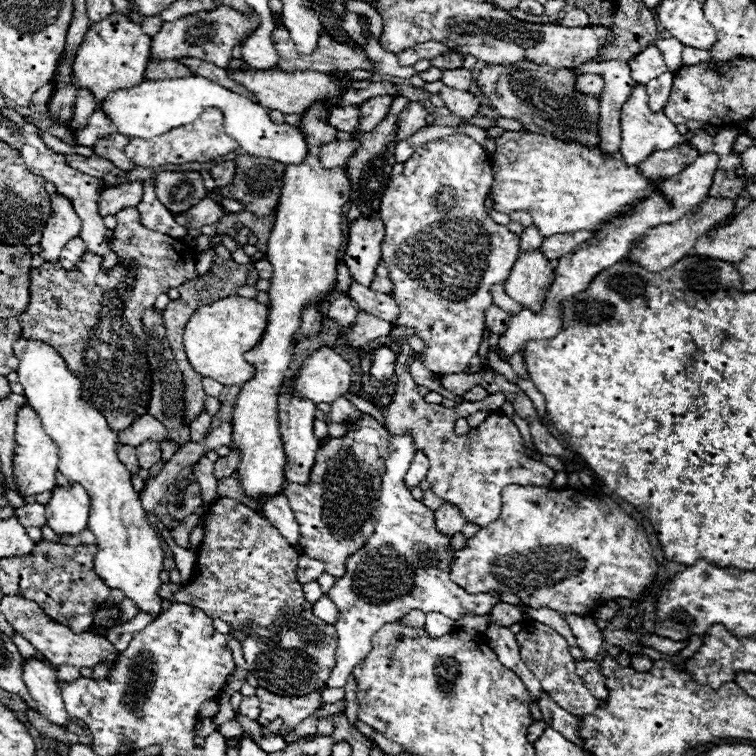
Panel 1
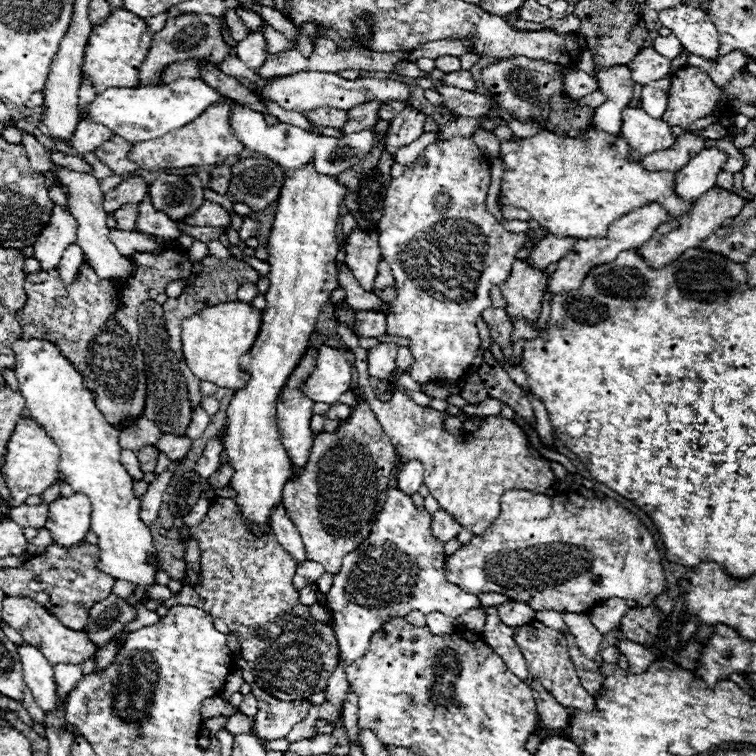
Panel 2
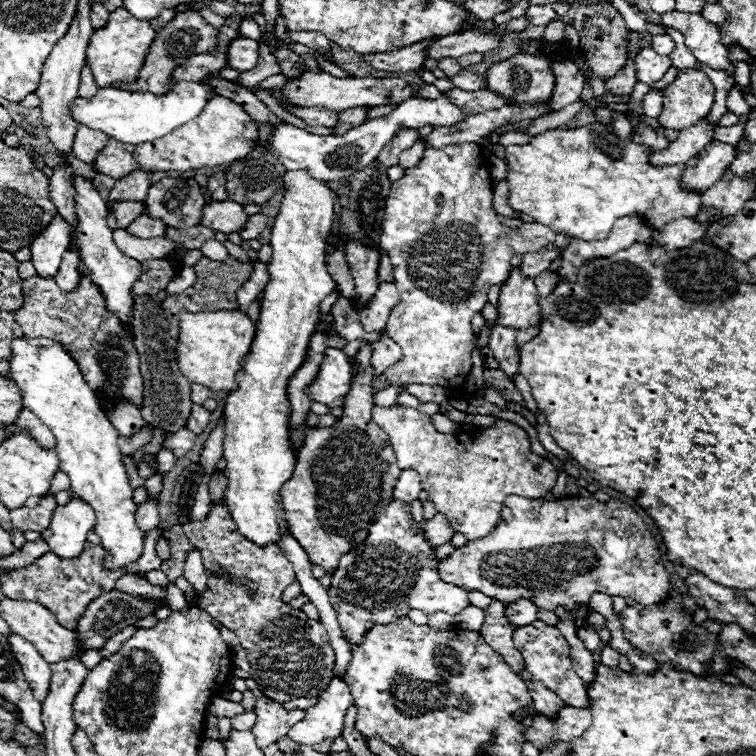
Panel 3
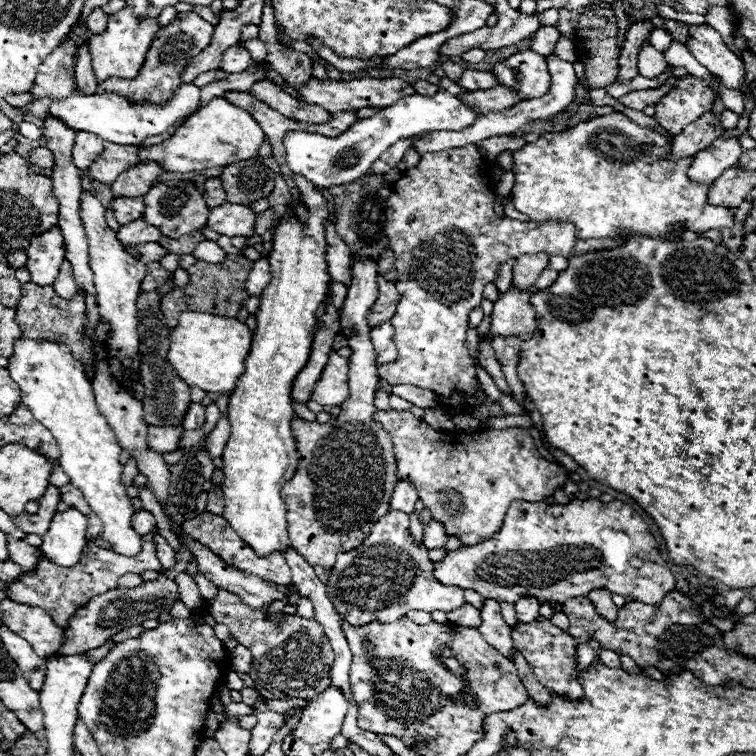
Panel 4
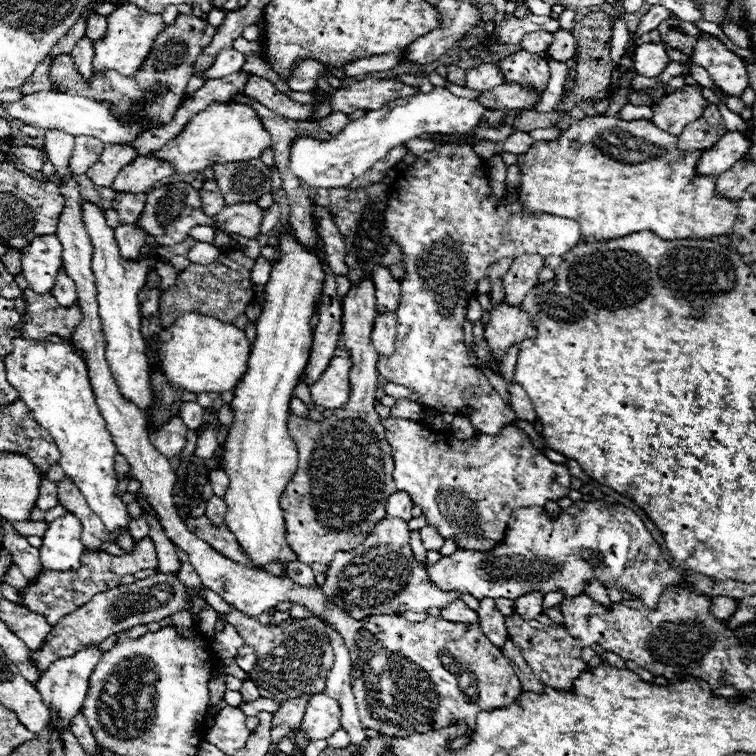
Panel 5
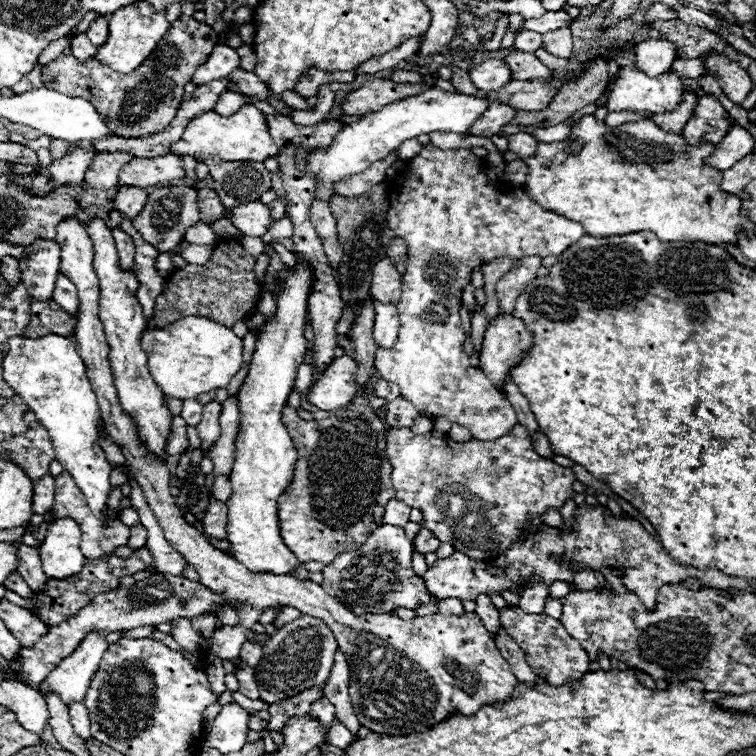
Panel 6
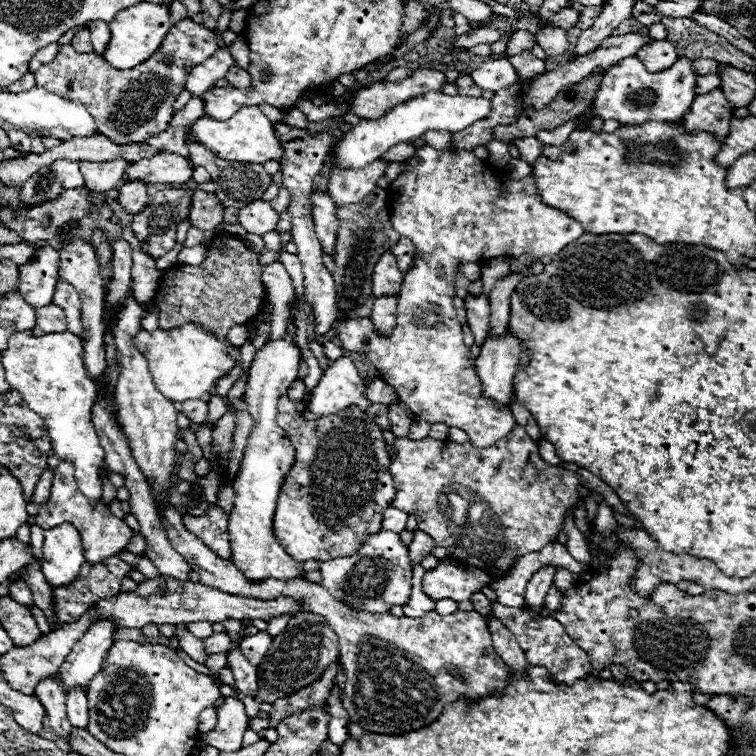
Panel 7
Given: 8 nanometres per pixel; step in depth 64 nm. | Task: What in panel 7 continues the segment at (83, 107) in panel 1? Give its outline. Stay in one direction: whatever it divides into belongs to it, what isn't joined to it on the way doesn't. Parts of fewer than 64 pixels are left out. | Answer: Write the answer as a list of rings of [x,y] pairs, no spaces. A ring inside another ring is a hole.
[[[82,28],[80,32],[76,32],[74,40],[72,40],[72,46],[78,50],[78,52],[94,52],[92,44],[90,44],[90,32],[88,28]]]

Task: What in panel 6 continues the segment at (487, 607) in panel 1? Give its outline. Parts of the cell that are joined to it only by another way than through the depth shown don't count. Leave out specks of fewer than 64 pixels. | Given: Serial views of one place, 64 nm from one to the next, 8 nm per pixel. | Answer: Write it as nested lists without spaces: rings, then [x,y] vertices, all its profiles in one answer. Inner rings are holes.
[[[380,526],[356,552],[338,554],[332,564],[324,566],[322,574],[322,588],[340,598],[340,602],[344,602],[344,606],[348,606],[354,614],[384,614],[392,612],[394,608],[414,610],[418,602],[438,602],[438,598],[426,590],[424,580],[414,574],[412,542],[398,526]],[[320,698],[318,702],[314,702],[314,704],[312,704],[310,714],[314,714],[316,718],[320,718],[320,722],[324,724],[324,728],[328,730],[328,728],[330,728],[330,724],[332,724],[332,720],[334,720],[336,708],[334,708],[326,698]]]

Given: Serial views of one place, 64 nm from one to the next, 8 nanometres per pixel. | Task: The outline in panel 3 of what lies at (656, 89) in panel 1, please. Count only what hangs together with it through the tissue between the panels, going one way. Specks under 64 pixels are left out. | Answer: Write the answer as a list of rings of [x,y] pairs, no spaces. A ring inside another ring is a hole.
[[[650,90],[646,96],[644,96],[644,114],[646,116],[652,116],[652,118],[658,118],[660,116],[660,110],[662,110],[662,90]]]

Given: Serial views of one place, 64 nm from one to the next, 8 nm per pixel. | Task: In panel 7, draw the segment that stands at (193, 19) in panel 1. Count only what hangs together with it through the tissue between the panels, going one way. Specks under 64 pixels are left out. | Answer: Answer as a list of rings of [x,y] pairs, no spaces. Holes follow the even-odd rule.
[[[184,18],[172,26],[172,30],[166,34],[160,50],[148,58],[148,62],[142,62],[140,66],[134,66],[132,70],[116,70],[112,68],[102,56],[98,54],[80,54],[70,44],[60,46],[56,58],[42,68],[36,70],[36,86],[44,88],[48,92],[60,94],[62,98],[68,98],[70,102],[84,102],[88,106],[88,112],[92,114],[92,120],[96,122],[98,132],[116,144],[134,144],[134,142],[146,142],[148,138],[158,136],[164,132],[172,120],[172,104],[176,102],[178,94],[186,86],[186,76],[192,70],[192,66],[198,66],[206,58],[210,58],[216,52],[216,34],[212,30],[204,30],[200,24],[194,24],[192,20]]]

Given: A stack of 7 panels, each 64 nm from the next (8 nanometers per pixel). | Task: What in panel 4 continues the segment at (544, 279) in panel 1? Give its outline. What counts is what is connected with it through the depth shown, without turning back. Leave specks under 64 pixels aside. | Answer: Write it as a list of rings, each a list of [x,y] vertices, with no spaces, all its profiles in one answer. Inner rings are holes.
[[[510,288],[494,302],[490,336],[528,336],[536,332],[536,312],[530,306],[532,292]]]

